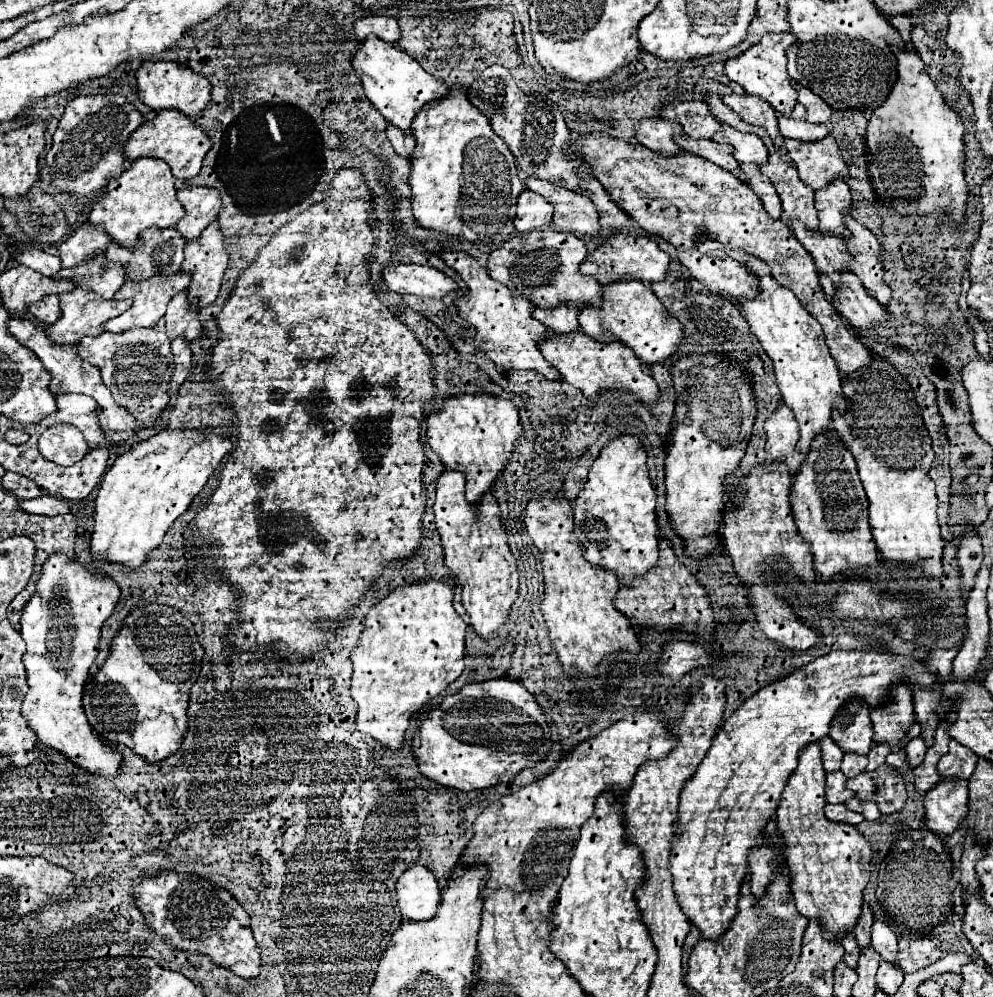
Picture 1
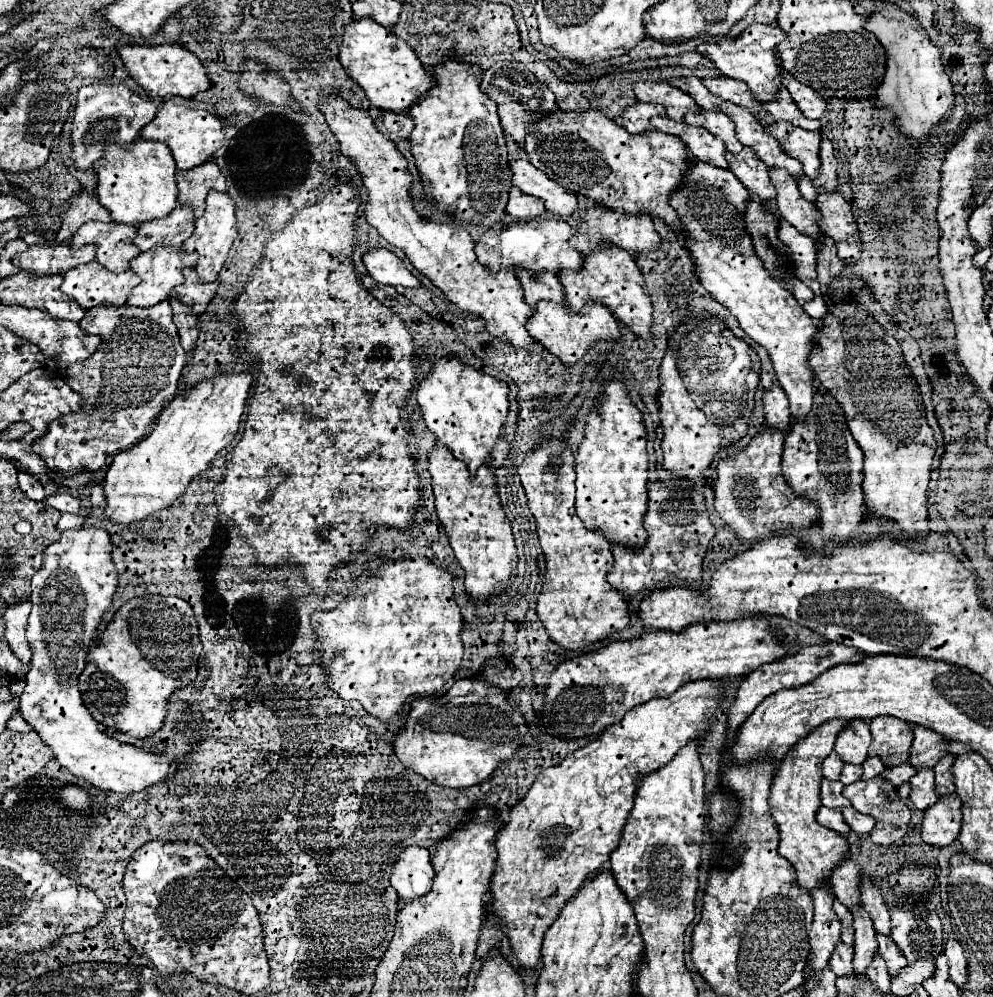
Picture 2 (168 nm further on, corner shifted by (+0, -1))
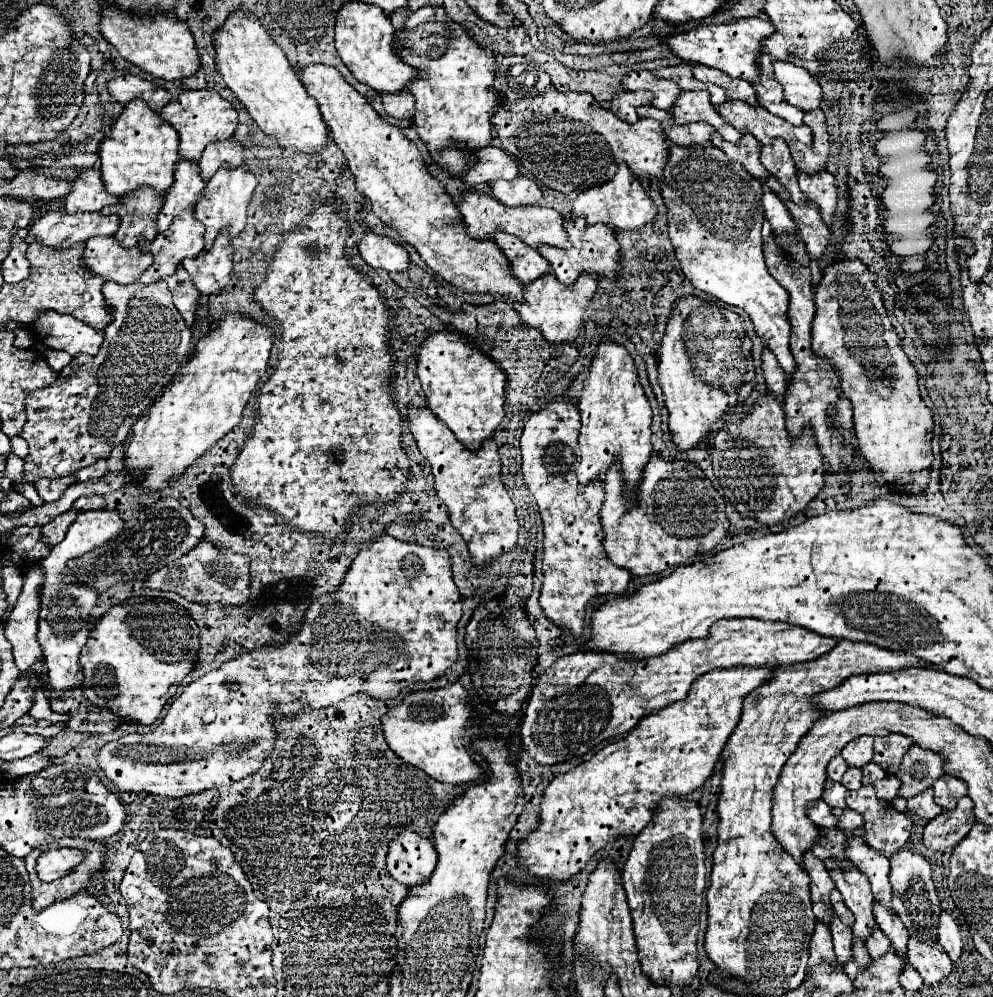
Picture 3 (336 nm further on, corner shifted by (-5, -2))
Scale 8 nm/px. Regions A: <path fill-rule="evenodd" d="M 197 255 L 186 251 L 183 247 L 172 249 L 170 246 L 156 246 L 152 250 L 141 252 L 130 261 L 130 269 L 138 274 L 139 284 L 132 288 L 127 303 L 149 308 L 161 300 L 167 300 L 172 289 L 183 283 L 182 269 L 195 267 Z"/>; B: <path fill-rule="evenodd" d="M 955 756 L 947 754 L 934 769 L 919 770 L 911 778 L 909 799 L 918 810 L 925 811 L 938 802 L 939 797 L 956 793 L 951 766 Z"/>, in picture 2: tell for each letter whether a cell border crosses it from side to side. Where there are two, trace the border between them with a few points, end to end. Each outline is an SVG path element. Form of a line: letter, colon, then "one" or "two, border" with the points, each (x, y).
A: one
B: two, border (933, 769), (934, 790), (938, 797)

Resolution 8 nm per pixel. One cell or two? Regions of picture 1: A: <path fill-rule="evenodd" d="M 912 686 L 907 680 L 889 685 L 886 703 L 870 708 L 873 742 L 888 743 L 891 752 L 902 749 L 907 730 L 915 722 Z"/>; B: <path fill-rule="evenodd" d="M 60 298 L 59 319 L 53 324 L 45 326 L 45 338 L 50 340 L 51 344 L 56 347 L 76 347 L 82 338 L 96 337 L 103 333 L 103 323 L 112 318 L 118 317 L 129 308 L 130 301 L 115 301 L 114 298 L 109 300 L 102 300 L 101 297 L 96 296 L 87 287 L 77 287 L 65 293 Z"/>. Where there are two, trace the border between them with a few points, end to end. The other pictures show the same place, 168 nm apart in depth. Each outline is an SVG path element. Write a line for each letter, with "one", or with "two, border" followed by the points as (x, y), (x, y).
A: one
B: one

